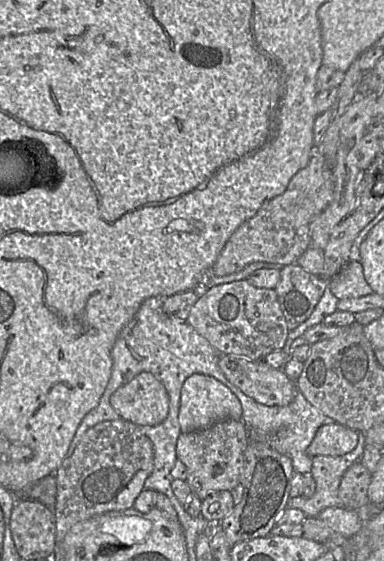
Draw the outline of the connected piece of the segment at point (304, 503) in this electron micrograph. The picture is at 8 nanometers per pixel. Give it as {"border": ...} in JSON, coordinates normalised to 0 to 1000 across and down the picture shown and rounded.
{"border":[[[935,770],[932,791],[914,806],[891,813],[818,813],[810,834],[823,863],[818,881],[805,888],[755,888],[747,904],[786,909],[797,922],[826,922],[854,904],[904,906],[883,888],[883,865],[909,832],[940,818],[951,793],[951,770]]]}

